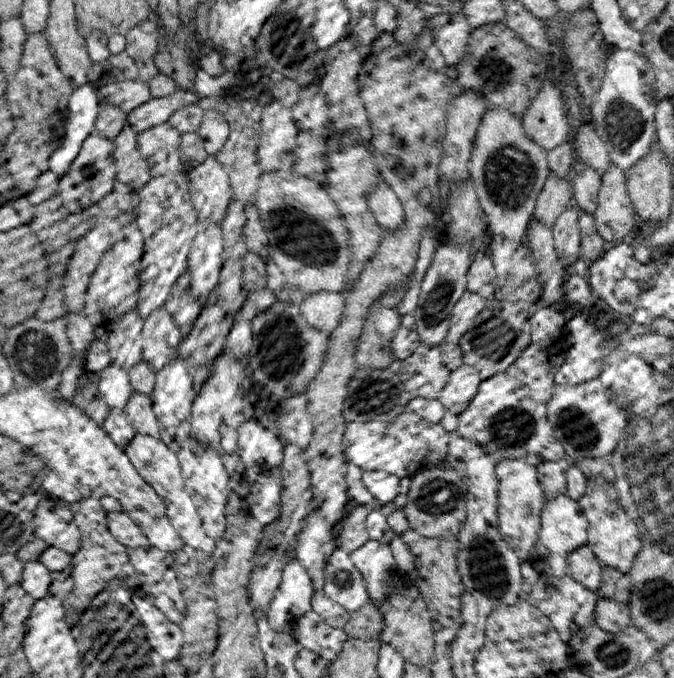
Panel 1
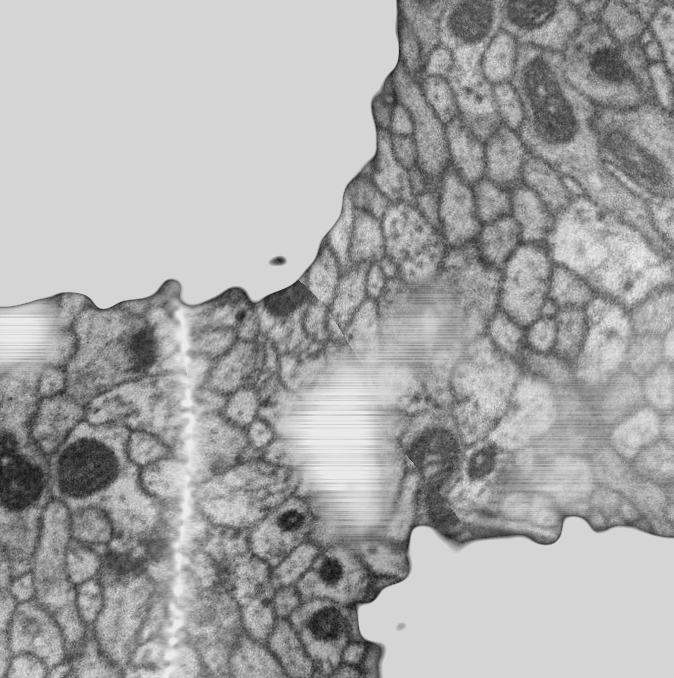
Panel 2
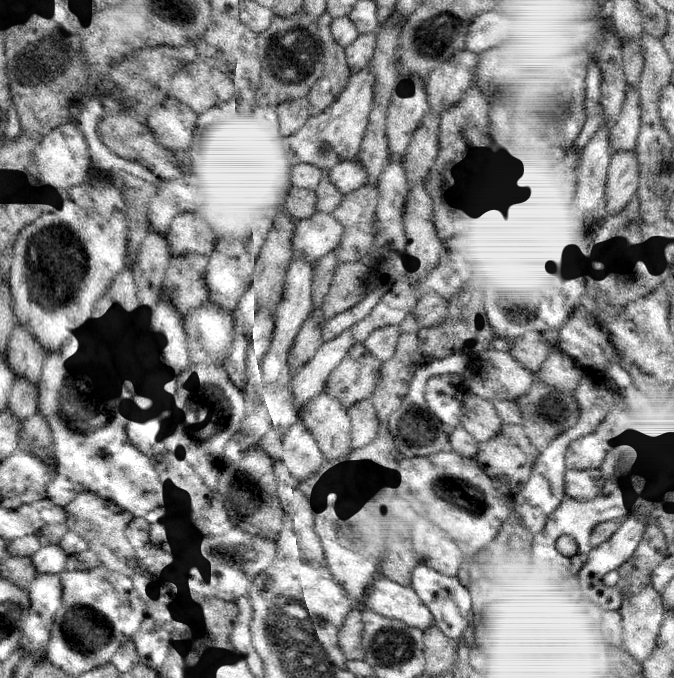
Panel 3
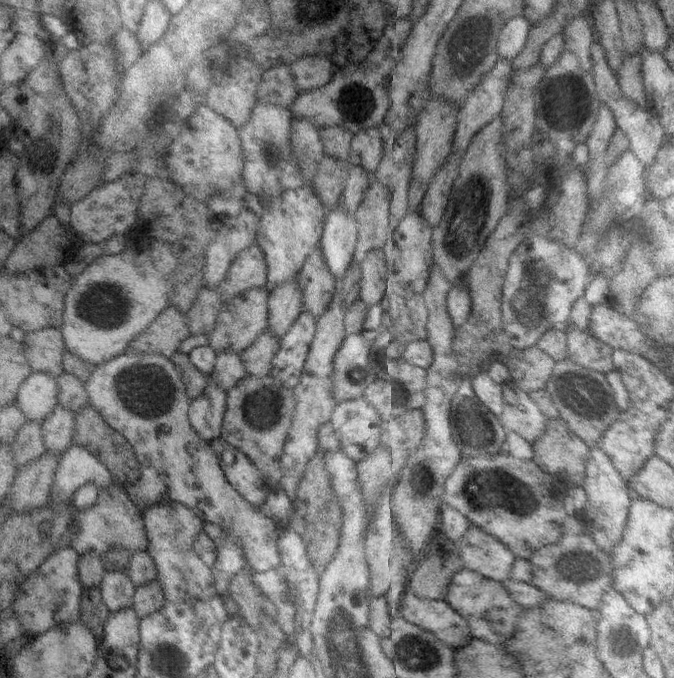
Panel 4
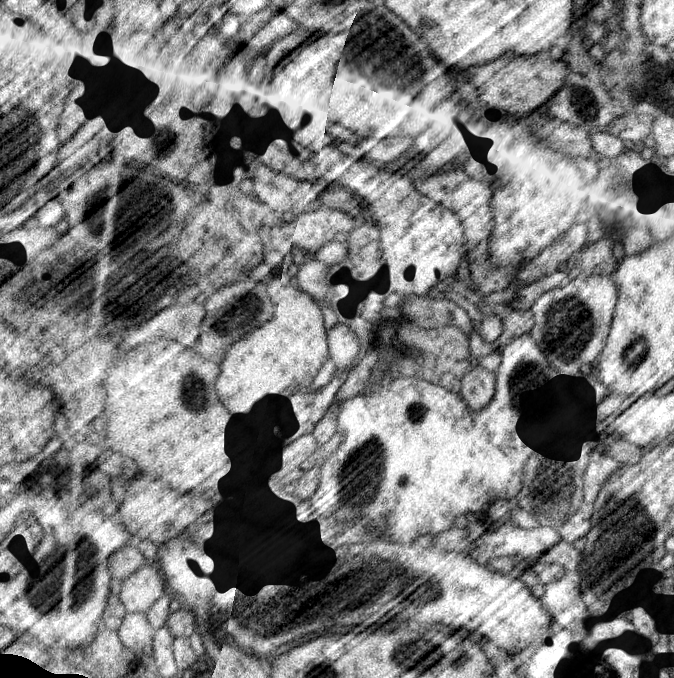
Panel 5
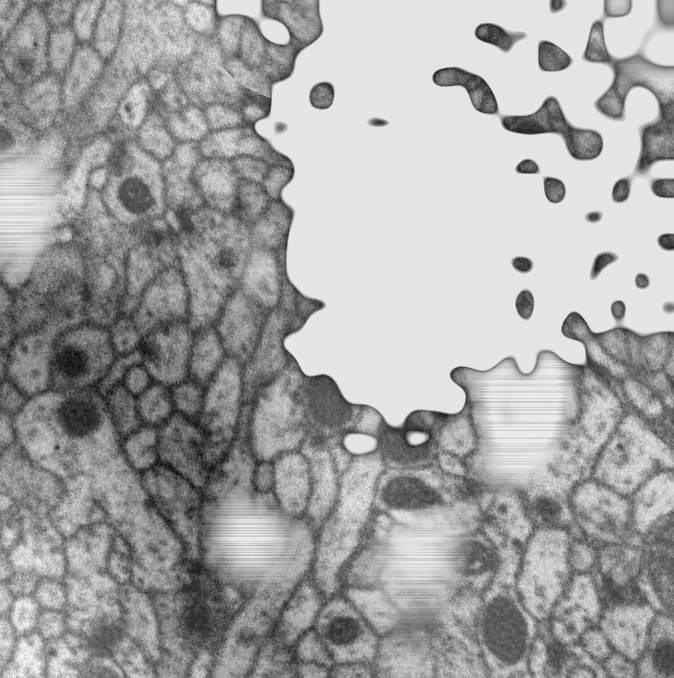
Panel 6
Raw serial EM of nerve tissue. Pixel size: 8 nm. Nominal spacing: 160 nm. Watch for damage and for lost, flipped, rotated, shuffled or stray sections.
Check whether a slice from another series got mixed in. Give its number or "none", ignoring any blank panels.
5

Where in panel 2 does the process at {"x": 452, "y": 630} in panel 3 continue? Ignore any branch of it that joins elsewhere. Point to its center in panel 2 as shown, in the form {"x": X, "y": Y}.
{"x": 285, "y": 576}

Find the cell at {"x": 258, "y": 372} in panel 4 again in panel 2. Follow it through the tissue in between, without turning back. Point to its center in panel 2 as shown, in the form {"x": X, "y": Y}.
{"x": 467, "y": 293}

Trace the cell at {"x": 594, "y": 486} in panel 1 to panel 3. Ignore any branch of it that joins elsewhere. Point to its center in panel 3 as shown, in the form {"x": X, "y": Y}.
{"x": 641, "y": 613}

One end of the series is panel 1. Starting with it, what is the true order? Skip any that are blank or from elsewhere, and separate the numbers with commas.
1, 6, 4, 3, 2

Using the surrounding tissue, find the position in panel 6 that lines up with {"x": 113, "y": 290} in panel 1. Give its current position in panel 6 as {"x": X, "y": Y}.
{"x": 156, "y": 320}

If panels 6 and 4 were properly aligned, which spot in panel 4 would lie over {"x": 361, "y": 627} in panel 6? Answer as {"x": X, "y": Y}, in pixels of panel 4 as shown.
{"x": 430, "y": 649}

